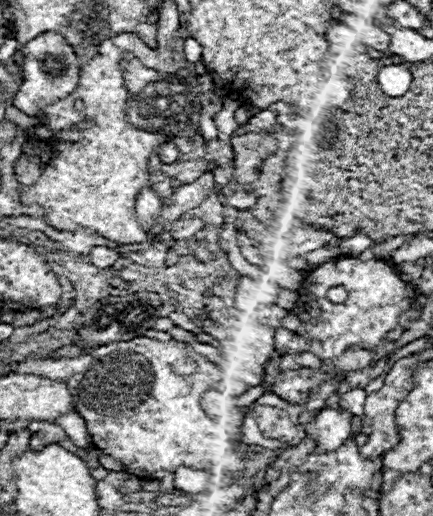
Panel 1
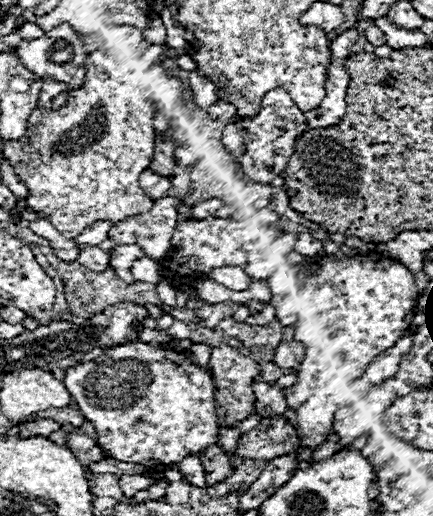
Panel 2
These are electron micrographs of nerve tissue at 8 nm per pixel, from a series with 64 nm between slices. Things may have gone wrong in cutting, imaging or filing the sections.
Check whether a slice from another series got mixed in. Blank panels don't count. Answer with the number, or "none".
none

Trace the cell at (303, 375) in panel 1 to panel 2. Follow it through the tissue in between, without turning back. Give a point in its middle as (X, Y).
(270, 401)

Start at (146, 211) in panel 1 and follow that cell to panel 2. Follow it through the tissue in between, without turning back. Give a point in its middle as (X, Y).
(157, 186)

